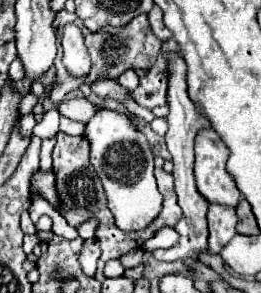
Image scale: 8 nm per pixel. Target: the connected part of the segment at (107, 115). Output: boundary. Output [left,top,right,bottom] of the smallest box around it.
[86,109,162,231]

